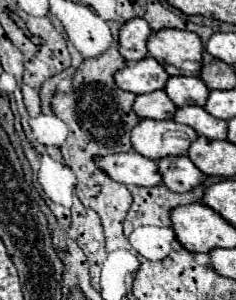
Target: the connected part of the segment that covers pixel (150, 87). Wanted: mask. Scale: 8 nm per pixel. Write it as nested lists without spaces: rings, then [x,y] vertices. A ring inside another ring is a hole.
[[[144,57],[120,69],[114,75],[114,81],[120,89],[130,91],[134,95],[142,95],[142,93],[150,93],[156,89],[164,89],[168,77],[170,75],[164,71],[164,67],[156,59]]]

